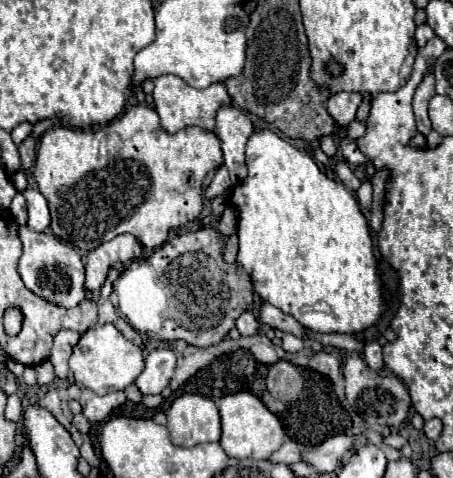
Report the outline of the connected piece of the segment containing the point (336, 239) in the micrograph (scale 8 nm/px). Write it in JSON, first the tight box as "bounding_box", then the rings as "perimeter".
{"bounding_box":[228,129,386,333],"perimeter":[[[266,129],[250,137],[246,165],[248,177],[232,191],[228,203],[240,213],[238,263],[250,273],[256,293],[316,333],[360,333],[374,325],[386,309],[386,291],[378,273],[368,221],[358,199],[342,183],[326,177],[308,153],[300,153]]]}

